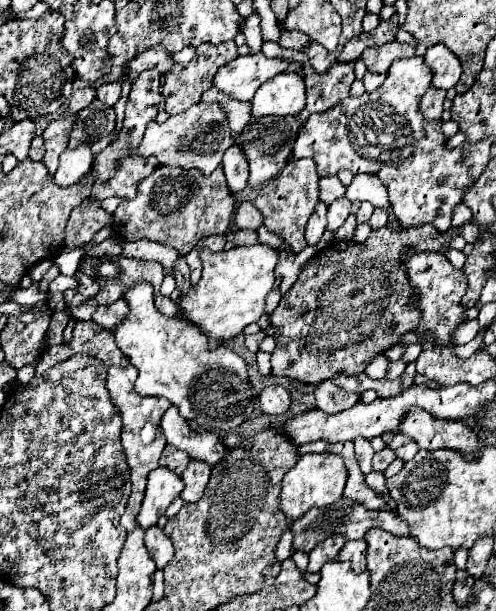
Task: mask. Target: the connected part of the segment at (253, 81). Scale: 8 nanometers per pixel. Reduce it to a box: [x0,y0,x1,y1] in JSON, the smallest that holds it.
[215,56,291,100]

